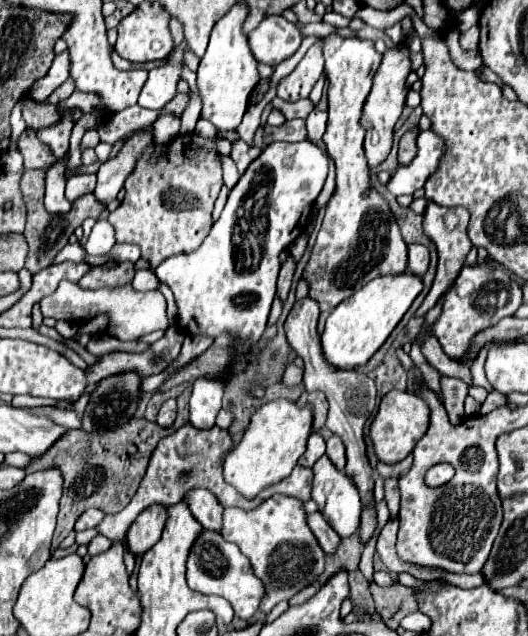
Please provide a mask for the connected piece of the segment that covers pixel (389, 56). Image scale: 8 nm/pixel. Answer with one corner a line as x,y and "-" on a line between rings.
403,17
401,19
401,31
405,35
405,39
401,43
395,43
391,49
387,49
383,53
381,65
377,69
377,75
373,77
373,87
369,91
369,97
365,101
363,107
363,115
361,115
361,125
365,127
365,155
369,165
379,165
387,153
391,151
391,143
393,143
393,127
405,107
405,99
407,93
411,91
411,87
407,85
407,75
411,73
411,59
409,59
409,47
407,47
407,39
411,39
415,35
413,29
413,21
411,17

